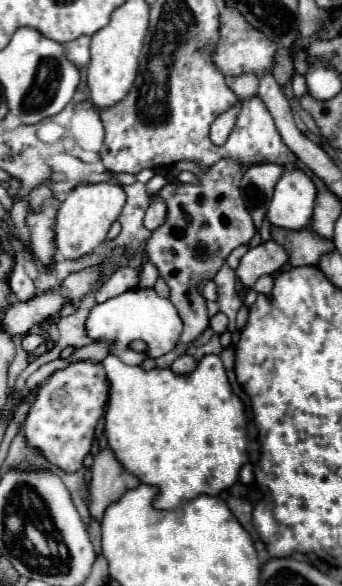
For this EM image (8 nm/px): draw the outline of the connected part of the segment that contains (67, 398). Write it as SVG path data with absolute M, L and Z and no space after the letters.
M71 361L65 369L55 371L45 381L45 385L39 389L37 399L31 405L31 409L27 413L27 419L23 423L27 447L39 451L51 465L55 465L55 467L59 467L59 469L63 469L67 473L79 471L83 467L85 455L91 451L97 423L99 423L99 419L103 417L103 411L105 411L107 393L109 393L109 385L105 381L103 363L99 363L99 361Z

